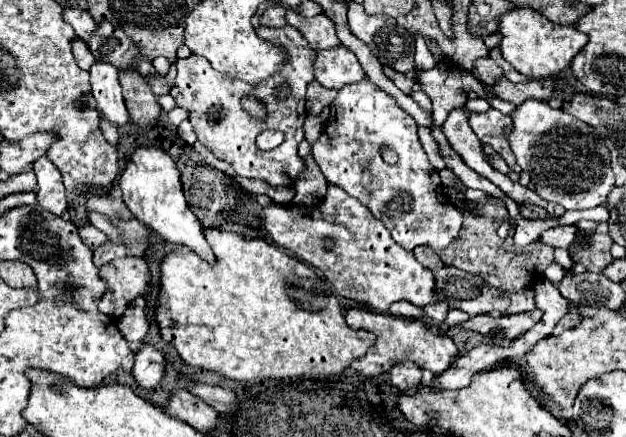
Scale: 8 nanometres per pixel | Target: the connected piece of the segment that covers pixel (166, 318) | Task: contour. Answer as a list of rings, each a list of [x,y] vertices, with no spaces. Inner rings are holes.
[[[203,228],[203,232],[215,254],[215,264],[207,264],[193,252],[169,252],[161,260],[159,306],[155,306],[155,322],[161,338],[169,342],[189,366],[211,370],[239,382],[327,378],[341,374],[355,358],[373,346],[375,336],[347,326],[337,298],[323,288],[315,270],[307,264],[261,238],[245,240],[219,228]]]

